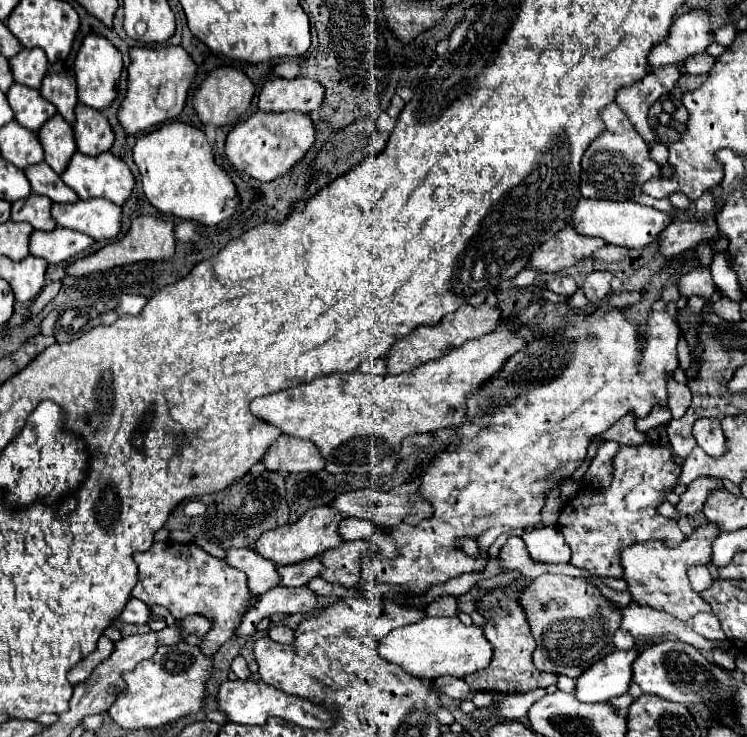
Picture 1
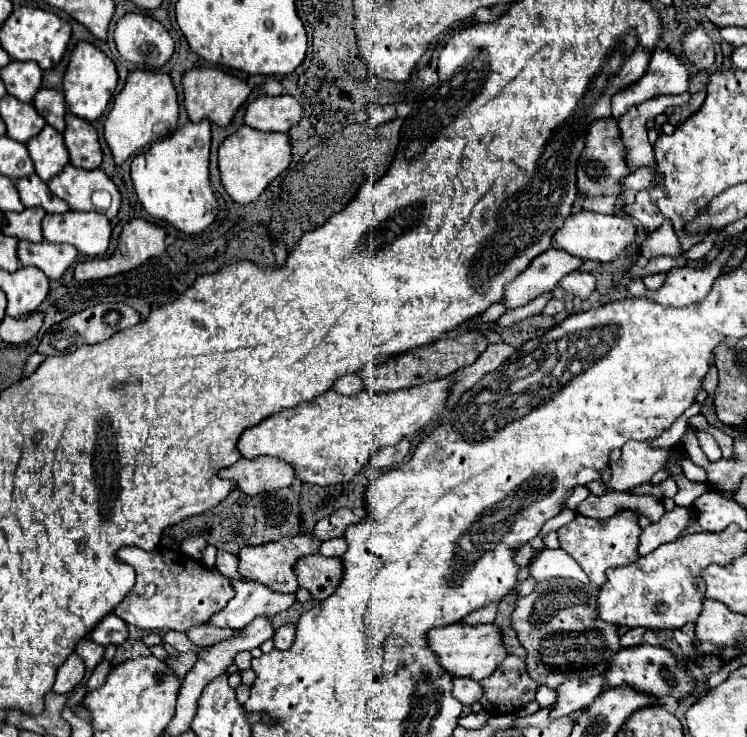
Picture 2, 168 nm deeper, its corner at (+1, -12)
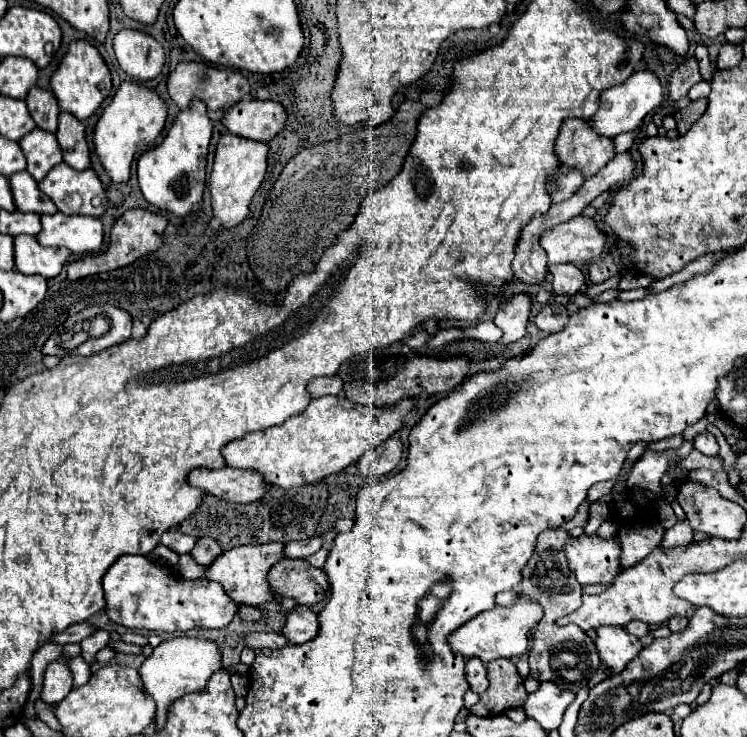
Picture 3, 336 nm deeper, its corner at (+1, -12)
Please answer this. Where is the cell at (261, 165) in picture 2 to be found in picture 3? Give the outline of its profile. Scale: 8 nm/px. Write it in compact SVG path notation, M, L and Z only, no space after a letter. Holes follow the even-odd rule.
M223 134L219 138L211 172L211 196L215 218L219 218L225 228L237 226L247 216L251 198L265 180L265 172L267 172L267 142L255 142L233 134Z

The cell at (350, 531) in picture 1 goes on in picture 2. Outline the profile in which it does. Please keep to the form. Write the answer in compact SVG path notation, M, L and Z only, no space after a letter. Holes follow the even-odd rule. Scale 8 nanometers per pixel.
M335 538L335 540L327 540L321 544L319 554L327 556L327 558L339 558L343 552L347 550L347 544L343 538Z

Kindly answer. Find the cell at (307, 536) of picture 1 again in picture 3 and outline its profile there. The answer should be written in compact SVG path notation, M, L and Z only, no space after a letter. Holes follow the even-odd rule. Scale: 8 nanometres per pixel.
M267 542L267 544L253 544L253 546L237 546L227 552L223 552L211 566L207 566L205 578L223 584L225 592L237 602L237 604L267 604L271 600L277 600L275 590L267 584L267 572L273 564L277 564L283 558L285 544L279 542Z

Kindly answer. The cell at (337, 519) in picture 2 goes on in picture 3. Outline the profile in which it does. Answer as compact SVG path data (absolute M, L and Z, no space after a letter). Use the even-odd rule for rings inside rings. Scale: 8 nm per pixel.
M329 530L329 532L321 534L321 536L313 536L311 540L305 540L305 542L303 540L289 542L285 546L285 556L287 558L307 558L307 556L315 554L327 540L333 540L335 534L337 534L337 530Z

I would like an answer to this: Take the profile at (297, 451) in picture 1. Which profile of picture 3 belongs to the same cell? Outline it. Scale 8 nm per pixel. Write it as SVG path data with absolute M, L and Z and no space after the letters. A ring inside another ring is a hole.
M197 468L189 472L189 484L205 490L207 494L219 496L229 502L255 502L265 496L269 490L269 484L263 482L259 472L247 472L237 468L219 468L219 470L207 470Z

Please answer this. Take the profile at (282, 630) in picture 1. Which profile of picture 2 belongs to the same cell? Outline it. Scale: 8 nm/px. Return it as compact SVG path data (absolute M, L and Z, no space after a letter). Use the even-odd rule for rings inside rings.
M285 624L285 626L281 626L281 628L275 632L275 636L273 636L275 648L279 648L279 650L291 648L293 640L295 640L295 624Z

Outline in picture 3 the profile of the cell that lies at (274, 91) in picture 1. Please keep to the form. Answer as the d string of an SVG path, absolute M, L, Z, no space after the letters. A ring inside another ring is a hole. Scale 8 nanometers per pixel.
M275 100L237 102L229 110L225 110L223 116L223 124L231 134L261 142L273 140L285 128L285 122L287 112L283 104Z

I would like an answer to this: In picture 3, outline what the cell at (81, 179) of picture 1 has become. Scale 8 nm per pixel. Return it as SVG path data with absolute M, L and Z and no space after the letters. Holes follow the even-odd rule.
M59 164L39 182L39 188L55 202L63 214L85 214L101 218L107 210L107 206L91 206L93 196L107 200L105 188L93 168L77 172L67 164Z

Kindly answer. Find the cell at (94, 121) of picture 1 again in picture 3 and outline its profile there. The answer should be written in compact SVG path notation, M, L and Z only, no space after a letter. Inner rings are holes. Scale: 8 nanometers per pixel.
M61 112L59 128L55 134L63 148L63 162L75 170L87 170L91 166L91 152L85 136L85 126L73 114Z

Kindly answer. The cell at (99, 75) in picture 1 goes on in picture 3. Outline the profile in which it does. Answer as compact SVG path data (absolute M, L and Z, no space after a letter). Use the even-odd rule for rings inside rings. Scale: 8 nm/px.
M77 40L69 46L67 54L63 56L59 68L51 76L51 90L57 96L59 108L65 112L71 112L79 120L87 120L95 114L95 110L103 104L103 100L109 96L113 84L111 84L111 72L97 52L95 46L87 40Z

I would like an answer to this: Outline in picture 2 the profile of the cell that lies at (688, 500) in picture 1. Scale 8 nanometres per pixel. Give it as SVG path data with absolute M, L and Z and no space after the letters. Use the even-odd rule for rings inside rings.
M675 508L675 510L667 512L659 522L643 528L643 532L639 536L639 544L637 544L637 554L645 556L645 554L653 552L657 546L673 542L685 530L689 520L691 520L689 508Z

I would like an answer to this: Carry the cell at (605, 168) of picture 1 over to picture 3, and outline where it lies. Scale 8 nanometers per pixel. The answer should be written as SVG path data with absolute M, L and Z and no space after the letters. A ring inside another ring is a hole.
M567 118L563 122L555 150L565 166L579 168L585 178L595 176L615 156L613 140L599 136L581 118Z

